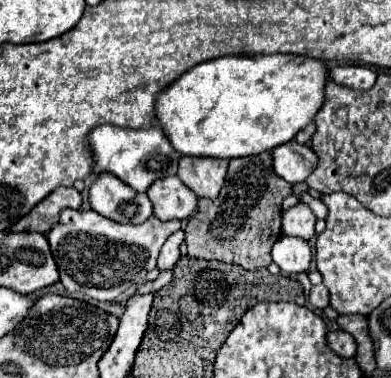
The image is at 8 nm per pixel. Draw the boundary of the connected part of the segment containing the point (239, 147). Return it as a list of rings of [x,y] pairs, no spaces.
[[[275,53],[255,57],[219,57],[195,65],[173,85],[169,85],[157,99],[155,115],[161,121],[161,129],[169,137],[171,145],[181,155],[221,159],[259,155],[295,139],[295,135],[315,119],[315,111],[323,107],[323,87],[327,83],[327,71],[329,69],[323,61],[303,55]]]

